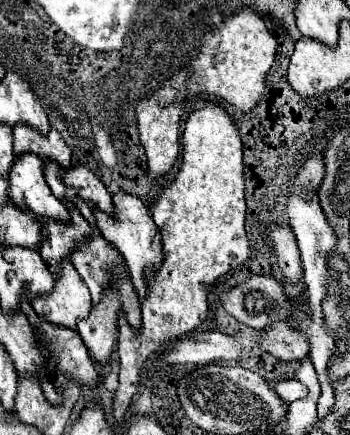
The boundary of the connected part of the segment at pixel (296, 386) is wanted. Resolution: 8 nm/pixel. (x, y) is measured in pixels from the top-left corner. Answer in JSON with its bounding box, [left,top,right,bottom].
[276,380,308,404]

